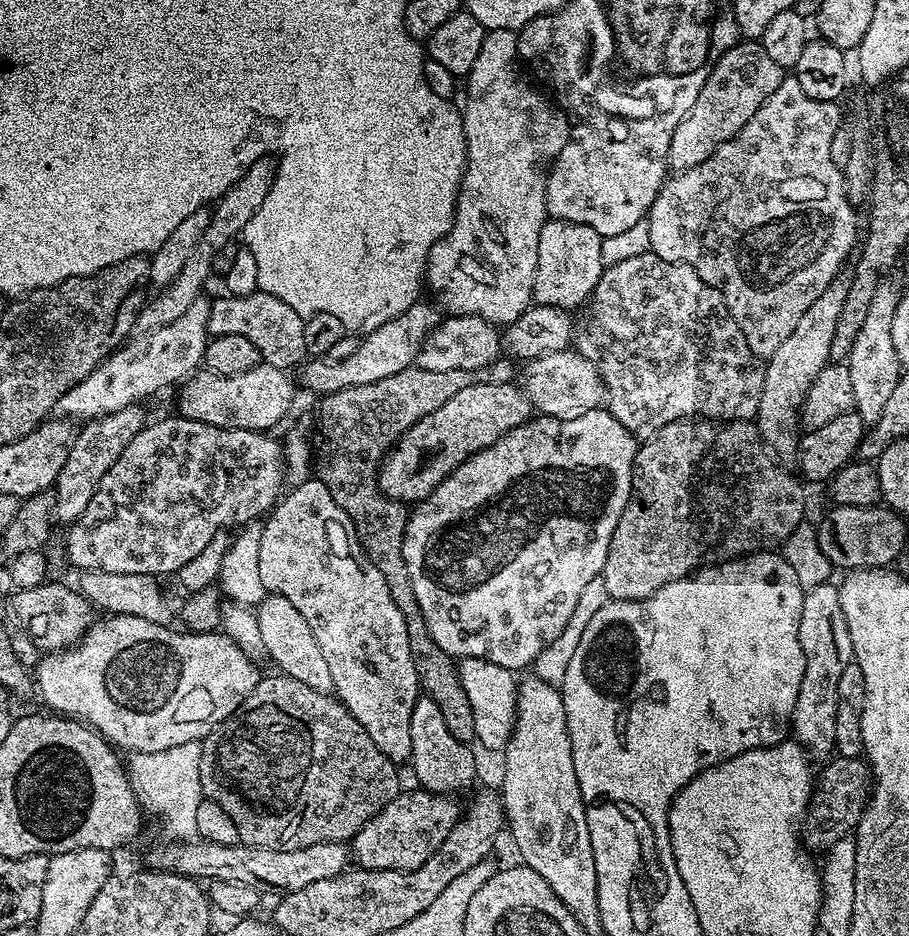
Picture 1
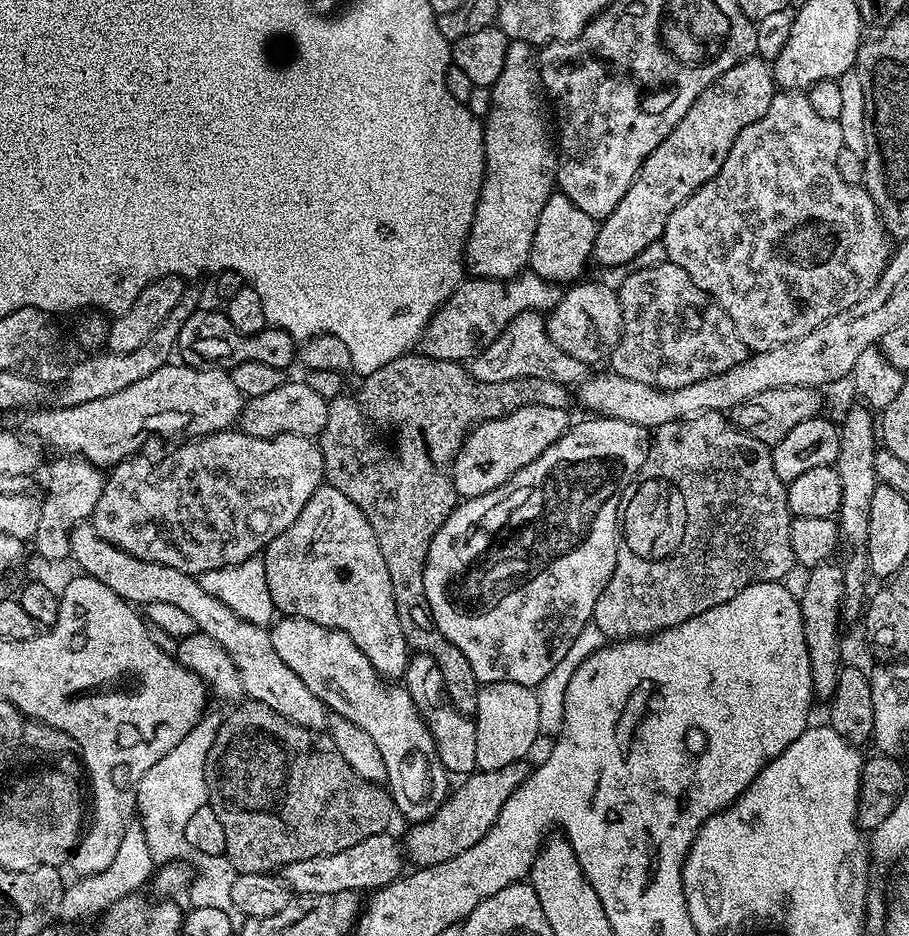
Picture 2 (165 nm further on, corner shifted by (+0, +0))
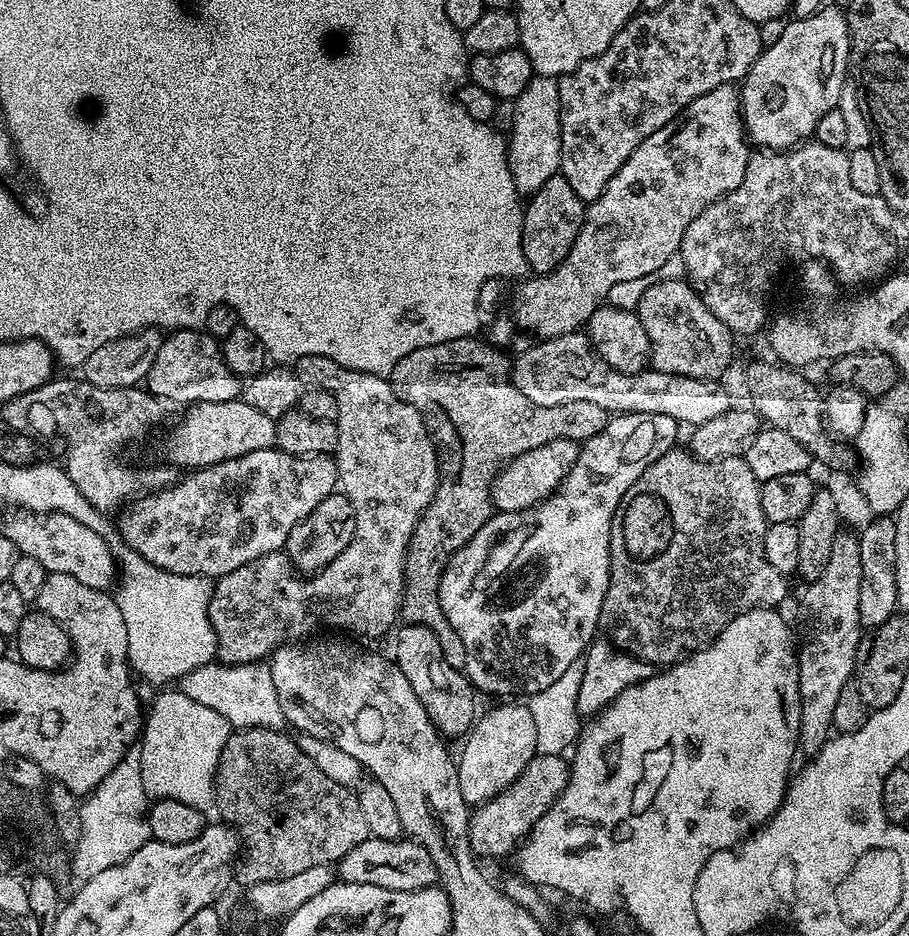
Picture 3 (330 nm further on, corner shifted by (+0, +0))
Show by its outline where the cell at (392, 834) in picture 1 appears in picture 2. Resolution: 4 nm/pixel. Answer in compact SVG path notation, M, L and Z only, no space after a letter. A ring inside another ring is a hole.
M521 762L502 766L499 770L479 770L463 777L460 785L449 791L445 800L437 812L428 820L417 820L405 836L402 836L402 847L409 861L413 860L416 868L429 868L438 862L446 862L450 858L458 858L458 854L470 850L474 842L478 842L494 826L494 818L498 818L502 805L506 798L514 794L516 787L528 777L529 765Z

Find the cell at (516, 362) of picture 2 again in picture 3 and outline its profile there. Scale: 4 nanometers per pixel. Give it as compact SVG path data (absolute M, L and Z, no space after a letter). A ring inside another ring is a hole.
M583 331L571 332L555 336L549 340L540 340L533 348L528 348L517 360L510 364L510 379L515 388L522 390L530 402L538 406L558 406L566 402L594 402L602 406L610 414L637 412L638 414L666 414L666 418L674 418L677 425L695 426L702 422L710 422L710 418L718 418L734 407L734 401L728 397L726 389L716 380L699 380L686 378L678 374L662 374L655 370L645 370L638 374L622 374L614 370L602 357L596 355L591 340Z

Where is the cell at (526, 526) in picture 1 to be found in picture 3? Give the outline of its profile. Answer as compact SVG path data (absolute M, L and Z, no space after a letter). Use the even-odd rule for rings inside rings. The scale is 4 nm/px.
M626 412L616 414L609 419L608 424L601 432L594 434L590 439L580 444L580 453L566 478L556 487L548 499L541 504L535 504L533 508L518 510L517 512L496 512L466 542L466 546L458 549L444 568L442 582L440 583L440 601L442 610L446 618L450 618L450 626L458 630L458 638L462 638L462 643L466 645L466 675L472 682L473 689L481 693L489 692L492 698L524 698L530 697L535 692L546 690L546 686L551 686L553 682L558 682L570 666L577 663L587 653L589 644L597 635L600 626L600 611L604 595L608 589L608 575L610 574L610 538L612 537L612 520L616 517L616 507L622 502L626 490L638 482L638 478L645 472L650 464L658 462L662 454L673 451L677 447L676 431L678 425L674 418L666 418L666 414L638 414L637 412Z

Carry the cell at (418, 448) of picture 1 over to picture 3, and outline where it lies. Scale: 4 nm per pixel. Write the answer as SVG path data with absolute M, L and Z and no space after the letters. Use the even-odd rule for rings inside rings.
M559 436L554 438L554 442L546 442L534 450L526 450L526 454L518 454L501 468L492 481L493 509L496 512L517 512L541 504L555 492L566 474L570 474L579 453L580 444L577 441L568 436Z

